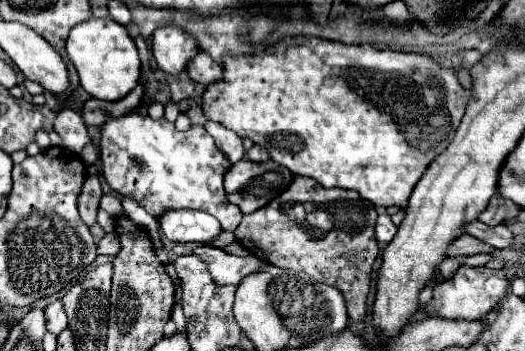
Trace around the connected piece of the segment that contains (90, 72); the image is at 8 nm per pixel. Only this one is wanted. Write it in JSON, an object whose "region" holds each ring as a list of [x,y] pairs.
{"region":[[[89,19],[71,29],[67,39],[67,55],[75,65],[83,89],[97,99],[117,101],[125,97],[139,81],[141,63],[135,41],[129,37],[127,29],[117,21],[105,19]]]}

